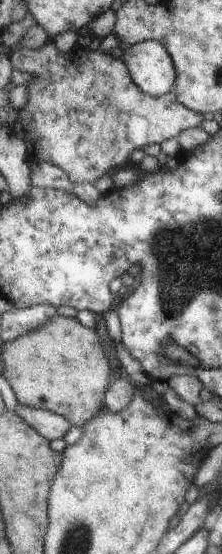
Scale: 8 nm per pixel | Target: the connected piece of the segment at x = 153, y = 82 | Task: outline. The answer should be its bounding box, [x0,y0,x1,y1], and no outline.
[119,40,173,96]

